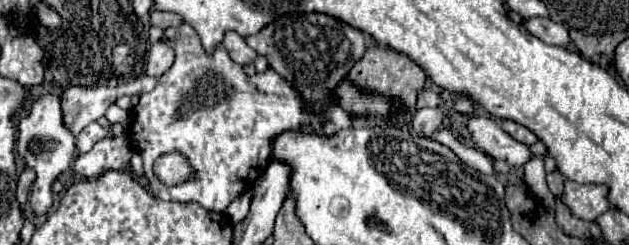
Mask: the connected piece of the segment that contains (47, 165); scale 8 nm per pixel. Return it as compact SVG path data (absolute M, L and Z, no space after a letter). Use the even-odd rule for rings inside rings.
M44 94L44 96L36 98L30 104L28 112L24 112L24 116L20 118L18 146L16 146L16 152L22 158L22 162L26 162L26 166L30 166L36 172L36 180L32 182L30 196L28 196L28 204L36 216L42 216L50 210L50 206L54 202L52 182L58 178L60 172L64 172L70 166L70 162L74 160L74 150L76 150L74 136L62 124L60 100L52 94Z

